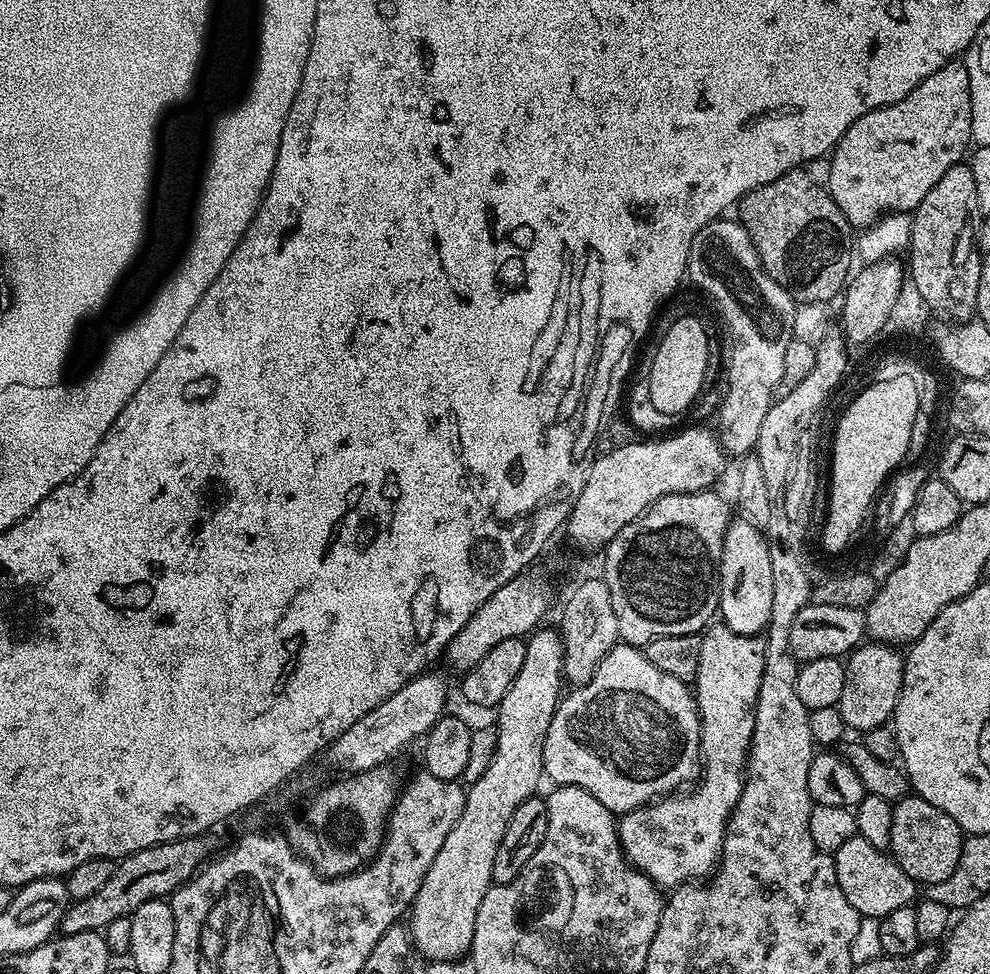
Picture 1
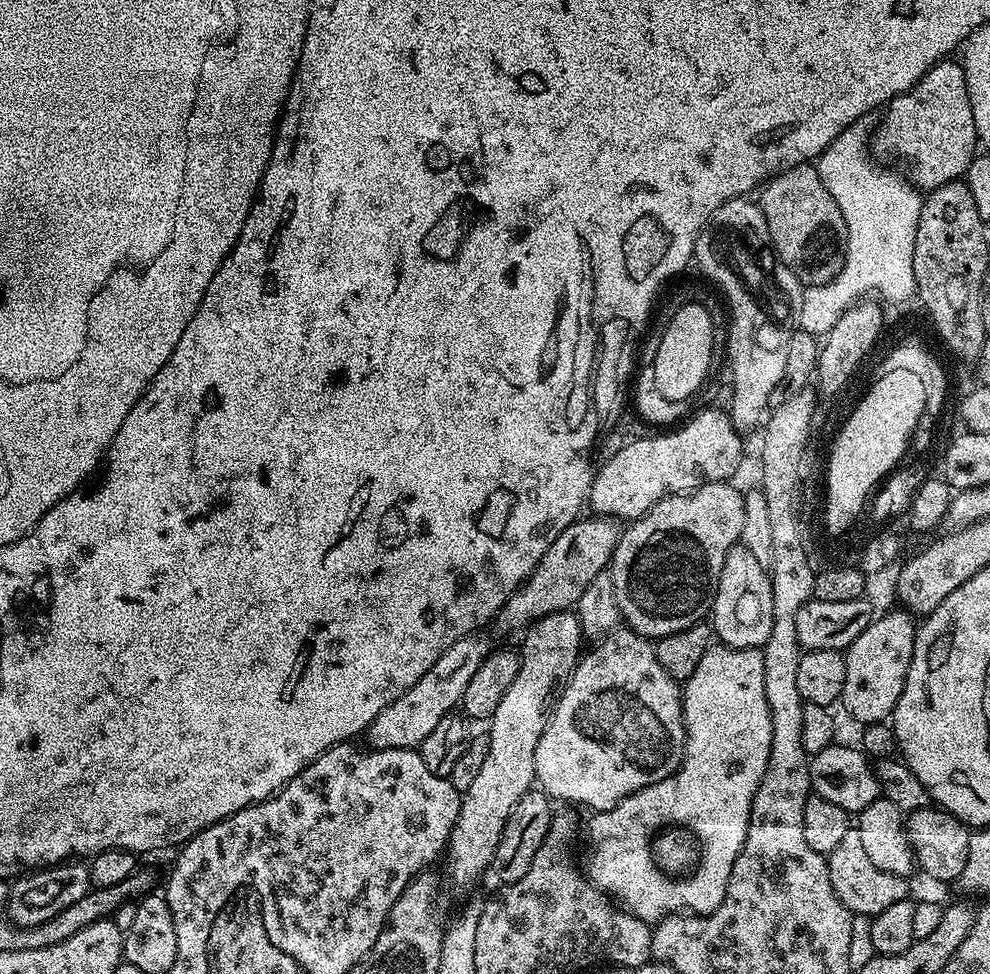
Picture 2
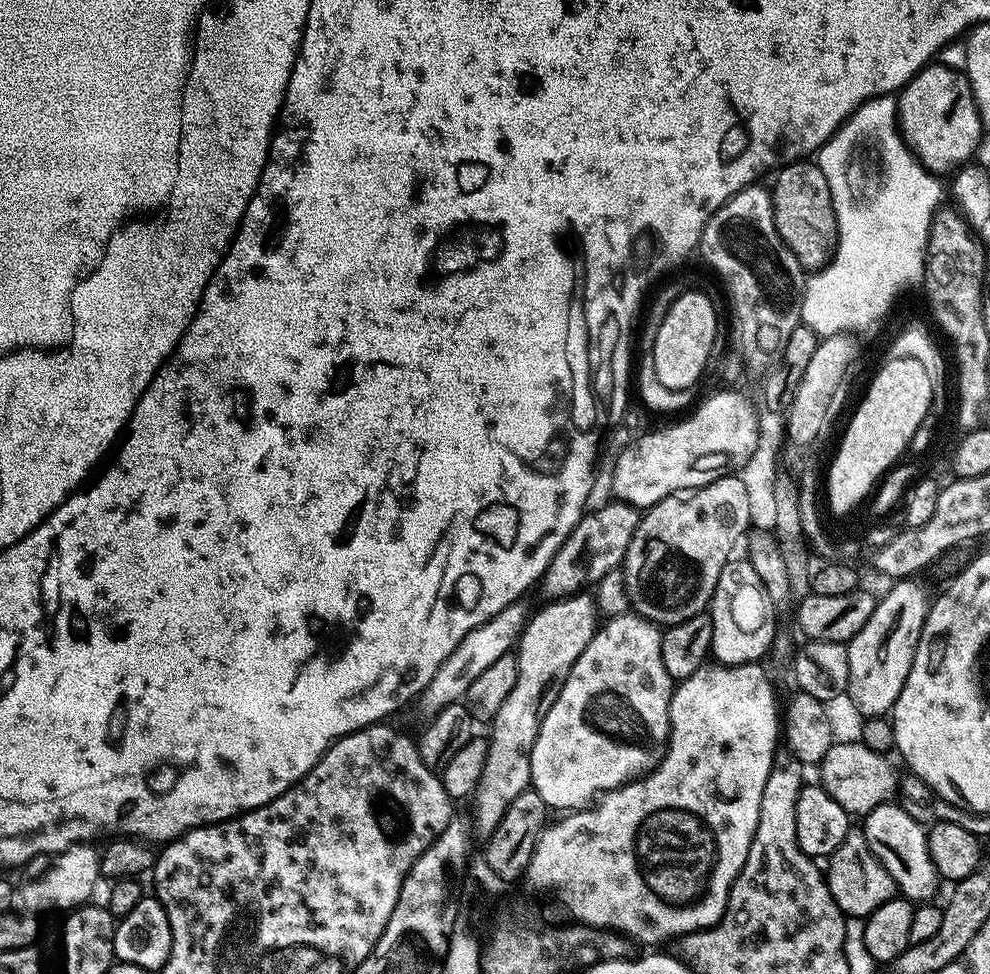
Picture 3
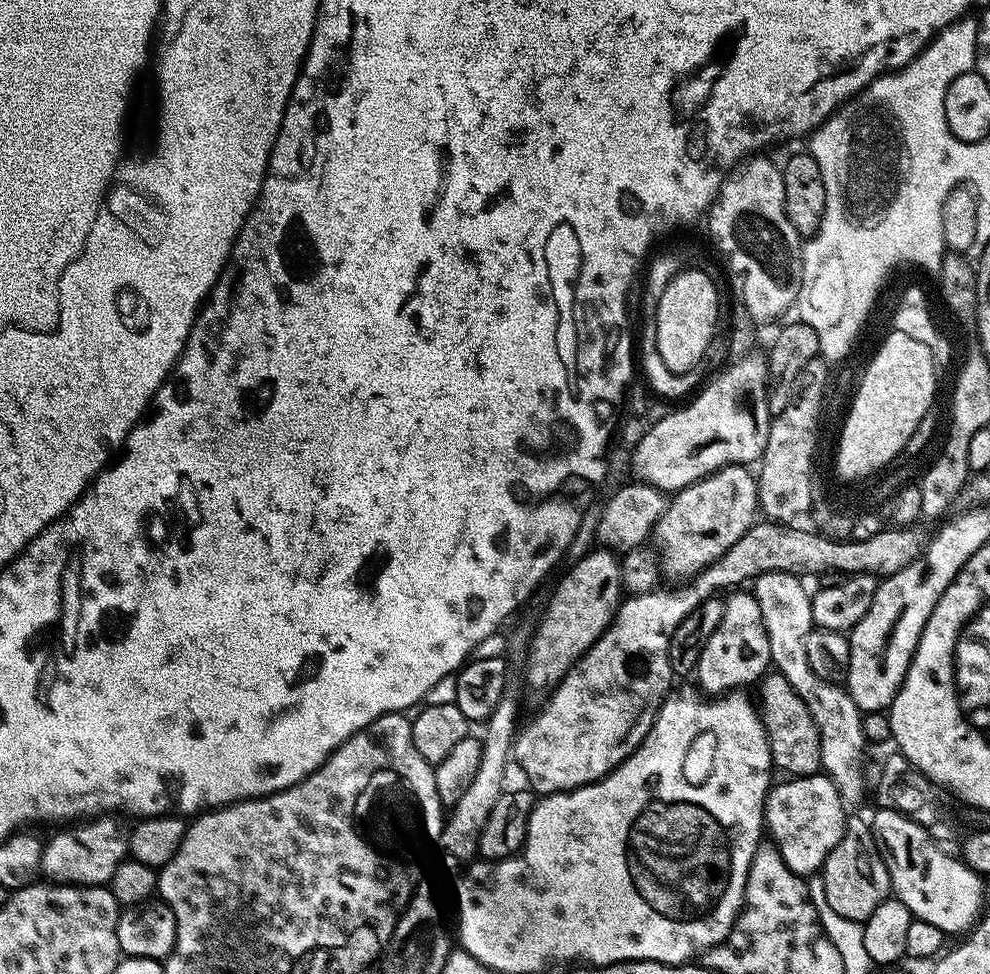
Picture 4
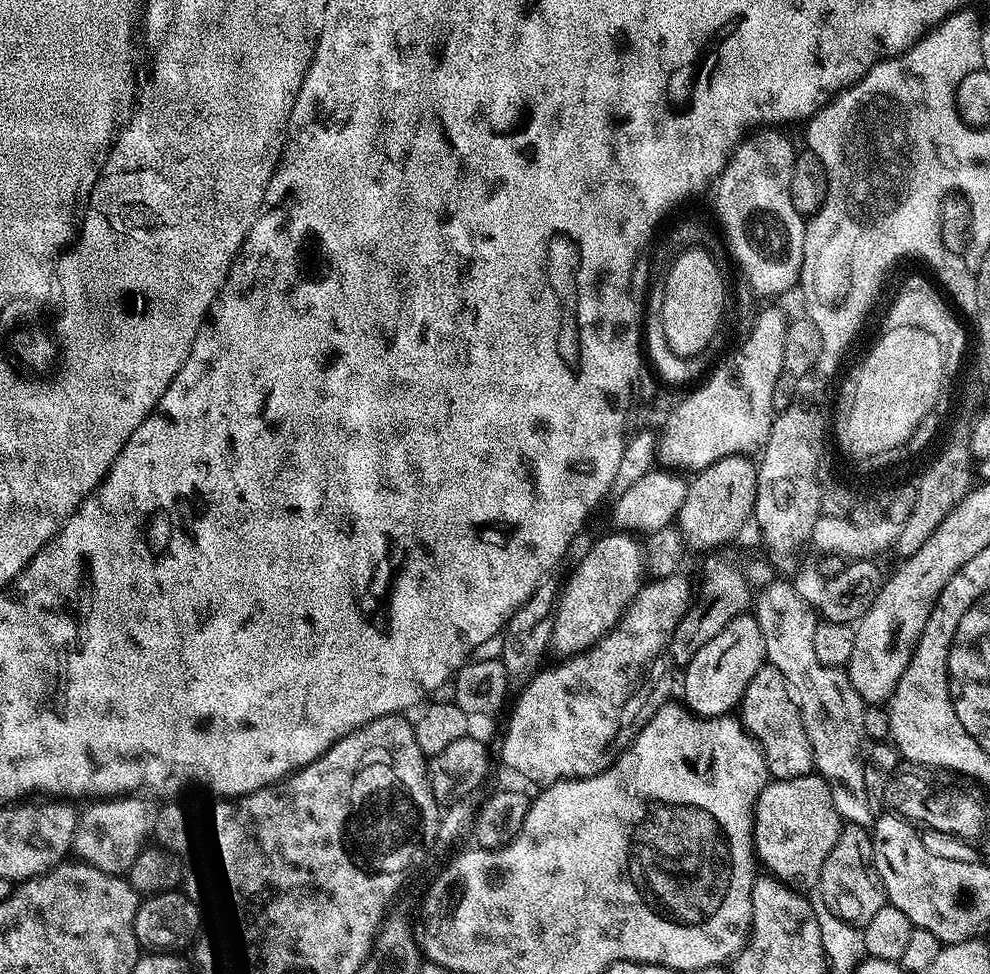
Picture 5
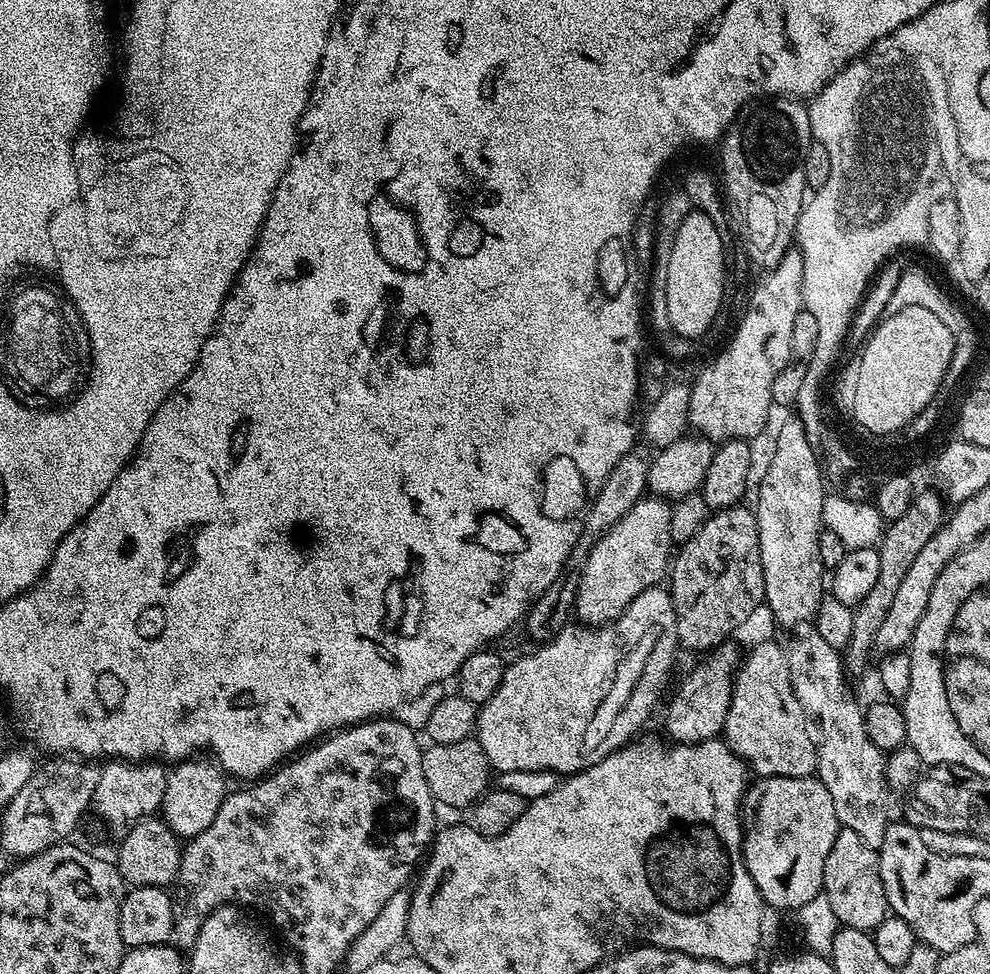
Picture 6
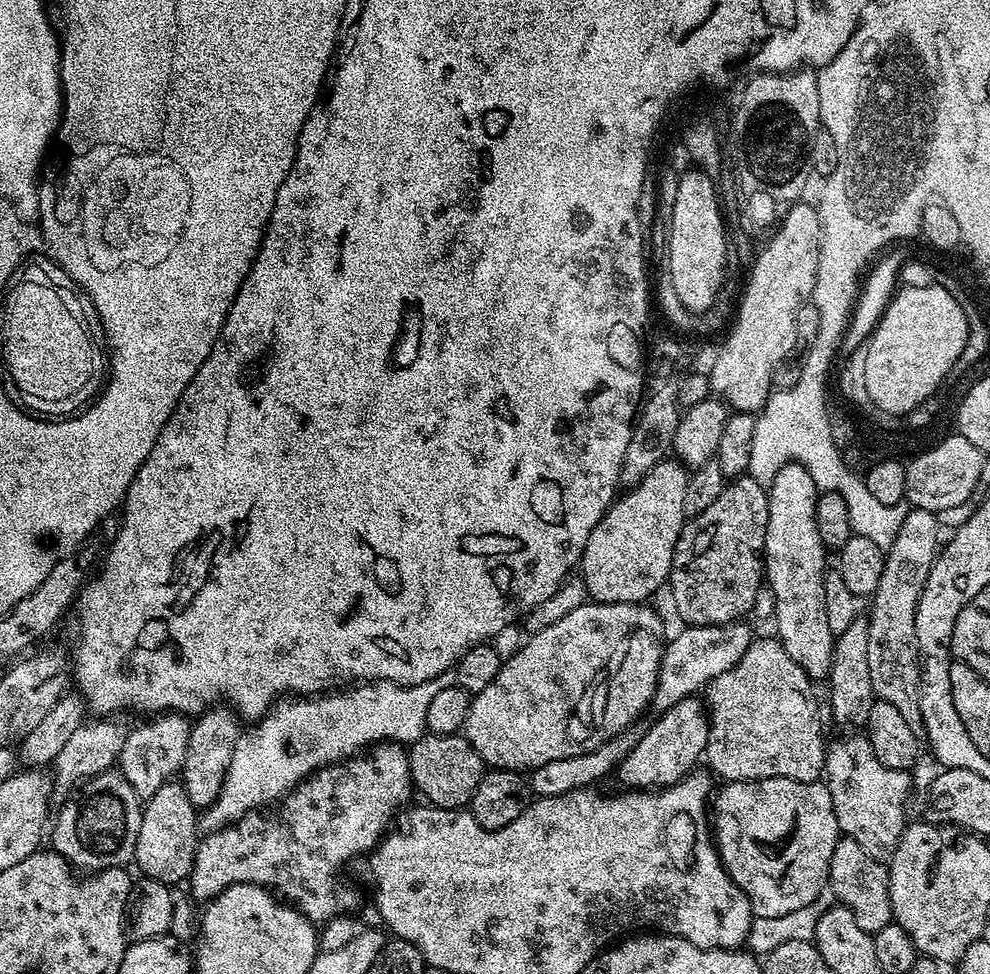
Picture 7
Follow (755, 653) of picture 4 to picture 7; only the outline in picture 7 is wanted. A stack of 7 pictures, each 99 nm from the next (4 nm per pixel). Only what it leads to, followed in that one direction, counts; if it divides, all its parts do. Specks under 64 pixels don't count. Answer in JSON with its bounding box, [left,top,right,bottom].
[614,695,708,790]

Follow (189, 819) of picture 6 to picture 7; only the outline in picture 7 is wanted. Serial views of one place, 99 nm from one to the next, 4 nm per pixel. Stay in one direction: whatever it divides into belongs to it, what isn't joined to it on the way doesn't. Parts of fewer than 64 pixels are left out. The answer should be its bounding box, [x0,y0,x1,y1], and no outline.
[178,706,242,810]

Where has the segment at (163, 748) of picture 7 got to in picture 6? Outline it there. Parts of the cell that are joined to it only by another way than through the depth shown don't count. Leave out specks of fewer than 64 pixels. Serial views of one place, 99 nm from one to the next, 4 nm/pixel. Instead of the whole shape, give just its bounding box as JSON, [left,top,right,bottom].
[90,758,168,833]

